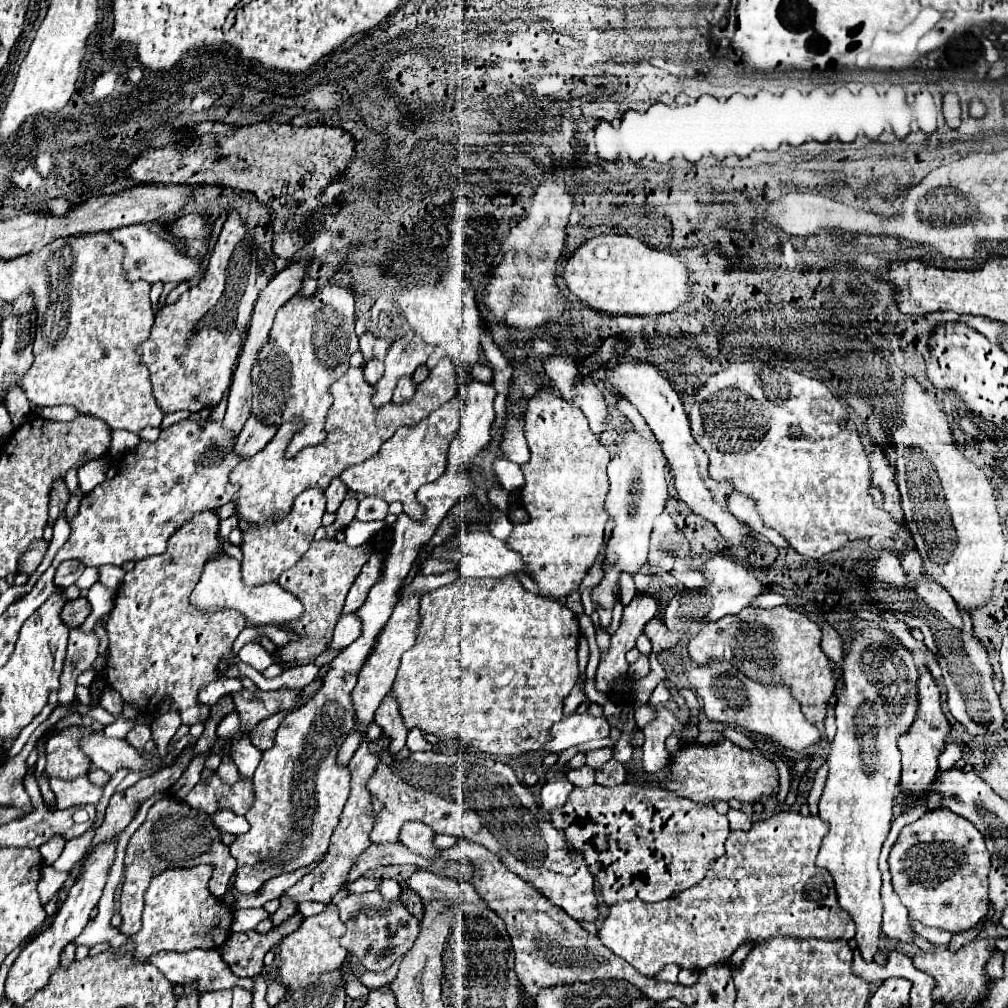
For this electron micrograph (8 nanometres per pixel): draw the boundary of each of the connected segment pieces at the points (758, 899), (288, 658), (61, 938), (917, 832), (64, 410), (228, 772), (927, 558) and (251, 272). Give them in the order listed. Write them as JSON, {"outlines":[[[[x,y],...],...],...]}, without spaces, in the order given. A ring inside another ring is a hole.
{"outlines":[[[[780,811],[766,821],[756,821],[748,833],[732,831],[726,841],[726,855],[710,867],[698,885],[658,903],[618,901],[612,905],[600,929],[600,941],[646,977],[654,977],[668,963],[698,971],[712,963],[726,963],[742,943],[762,943],[774,933],[850,941],[856,935],[856,925],[838,905],[830,873],[816,867],[816,855],[824,835],[826,823],[820,817],[802,817],[792,811]]],[[[336,539],[312,541],[310,549],[306,551],[306,557],[302,557],[302,561],[298,561],[298,565],[294,565],[292,569],[286,569],[280,575],[278,583],[282,583],[282,587],[286,591],[290,591],[292,595],[296,595],[300,599],[300,603],[304,605],[304,613],[300,619],[284,625],[286,631],[296,633],[298,639],[290,641],[284,647],[274,649],[272,659],[278,665],[282,665],[284,669],[290,669],[296,665],[314,663],[314,659],[330,647],[332,633],[334,633],[334,627],[336,627],[340,613],[344,609],[346,595],[348,595],[350,587],[354,585],[356,577],[360,575],[360,569],[368,563],[370,553],[372,551],[368,545],[350,547],[350,545],[336,541]]],[[[116,837],[102,843],[102,845],[96,845],[92,851],[90,851],[90,857],[86,857],[82,861],[82,871],[78,875],[78,879],[74,881],[72,889],[68,891],[68,897],[64,899],[58,915],[54,917],[54,923],[44,931],[40,933],[32,943],[28,943],[22,953],[18,955],[16,963],[12,965],[10,973],[8,973],[8,979],[6,979],[6,993],[4,997],[8,997],[14,1005],[22,1005],[24,1001],[28,1001],[30,997],[34,997],[36,991],[40,991],[50,975],[54,973],[54,969],[60,965],[60,953],[64,951],[64,947],[68,943],[72,943],[80,933],[82,929],[88,925],[88,919],[90,919],[90,913],[92,909],[98,905],[100,901],[100,895],[102,895],[102,887],[106,885],[106,879],[108,879],[108,873],[110,873],[110,867],[114,863],[114,857],[116,857]]],[[[948,809],[926,811],[918,821],[906,825],[894,843],[890,857],[892,885],[900,901],[906,905],[910,919],[916,919],[928,927],[940,927],[950,933],[976,927],[978,921],[988,913],[988,873],[990,853],[986,849],[982,833],[964,817],[950,813]]],[[[70,405],[44,407],[44,409],[42,409],[42,417],[54,419],[54,421],[72,421],[72,419],[76,419],[78,415],[84,415],[84,413],[80,413],[76,407],[70,407]]],[[[230,757],[222,759],[222,763],[218,767],[218,775],[222,777],[222,781],[226,781],[230,785],[234,783],[234,779],[238,779],[238,769],[236,769],[236,765],[234,765],[234,761]]],[[[904,377],[900,391],[902,401],[898,405],[898,415],[890,417],[890,439],[896,447],[896,479],[902,495],[906,525],[918,545],[926,575],[938,581],[944,589],[948,589],[950,595],[956,599],[958,607],[970,613],[972,609],[982,607],[990,601],[994,575],[998,573],[1004,557],[1006,541],[994,503],[994,491],[984,471],[980,471],[962,453],[958,453],[946,413],[926,393],[926,389],[914,377]]],[[[230,213],[226,219],[222,233],[212,249],[208,269],[202,277],[202,281],[196,287],[190,287],[174,305],[164,305],[156,313],[156,323],[152,329],[152,335],[142,343],[142,363],[150,369],[152,375],[152,387],[154,387],[154,399],[158,401],[160,409],[164,413],[174,413],[180,409],[188,411],[200,411],[206,405],[218,405],[222,395],[230,387],[232,367],[236,363],[236,357],[240,353],[240,335],[246,329],[258,289],[256,289],[256,277],[258,277],[258,259],[256,259],[256,247],[252,241],[252,233],[242,223],[238,213]]]]}

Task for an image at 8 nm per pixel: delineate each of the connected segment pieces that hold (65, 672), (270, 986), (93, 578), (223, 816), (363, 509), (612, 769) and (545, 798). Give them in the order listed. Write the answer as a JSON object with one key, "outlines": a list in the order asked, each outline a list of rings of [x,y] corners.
{"outlines":[[[[80,627],[70,629],[70,639],[66,647],[66,659],[64,659],[64,669],[62,669],[58,690],[60,705],[74,700],[78,685],[76,677],[92,667],[94,659],[98,657],[98,645],[100,645],[100,637],[94,631],[82,631]]],[[[264,974],[264,980],[267,984],[266,1001],[269,1006],[273,1007],[287,995],[286,988],[280,983],[278,977],[271,978],[269,974]]],[[[92,567],[92,569],[86,569],[86,571],[82,573],[82,577],[76,581],[76,585],[80,585],[82,593],[86,593],[98,579],[100,579],[100,569],[98,569],[98,567]]],[[[218,811],[212,815],[214,823],[218,825],[218,829],[222,829],[222,833],[232,833],[232,835],[244,835],[250,825],[246,821],[246,817],[242,815],[234,815],[230,811]]],[[[366,497],[360,501],[356,519],[358,521],[378,521],[388,515],[388,503],[378,499],[378,497]]],[[[610,759],[606,765],[602,765],[598,771],[596,771],[596,783],[598,785],[606,785],[606,787],[612,787],[612,785],[620,785],[626,781],[626,771],[624,771],[624,765],[618,763],[616,759]]],[[[558,775],[556,779],[548,781],[544,787],[542,787],[542,793],[540,793],[540,801],[542,801],[542,809],[544,811],[554,811],[554,809],[560,809],[564,803],[566,803],[566,797],[568,793],[574,789],[574,785],[568,781],[566,775]]]]}

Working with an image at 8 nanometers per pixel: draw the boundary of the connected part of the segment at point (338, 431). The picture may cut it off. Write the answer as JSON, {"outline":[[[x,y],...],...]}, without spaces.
{"outline":[[[444,357],[438,361],[438,365],[430,371],[430,377],[422,381],[414,393],[414,397],[402,405],[388,403],[382,409],[372,405],[374,387],[364,381],[364,369],[362,367],[350,367],[332,387],[330,395],[334,397],[334,405],[328,413],[326,421],[326,441],[316,447],[306,447],[298,451],[292,459],[284,457],[284,451],[294,437],[296,431],[304,427],[300,419],[292,419],[284,423],[276,437],[266,445],[266,449],[258,451],[254,457],[242,459],[234,471],[230,473],[230,481],[240,485],[238,497],[234,497],[238,513],[248,523],[262,523],[266,517],[282,519],[292,509],[292,501],[302,489],[320,487],[326,489],[334,477],[340,477],[344,469],[350,465],[362,463],[368,457],[376,455],[384,441],[388,441],[396,429],[400,427],[412,427],[420,423],[424,417],[428,417],[434,409],[438,409],[442,403],[450,401],[456,395],[458,389],[458,369],[452,365],[450,357]]]}

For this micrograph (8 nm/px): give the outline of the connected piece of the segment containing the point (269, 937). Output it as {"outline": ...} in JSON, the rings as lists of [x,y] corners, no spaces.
{"outline":[[[292,915],[288,921],[276,925],[268,933],[246,931],[246,933],[232,933],[222,949],[222,959],[228,963],[234,975],[238,977],[256,977],[262,971],[264,955],[280,943],[282,937],[294,933],[302,925],[300,915]]]}

